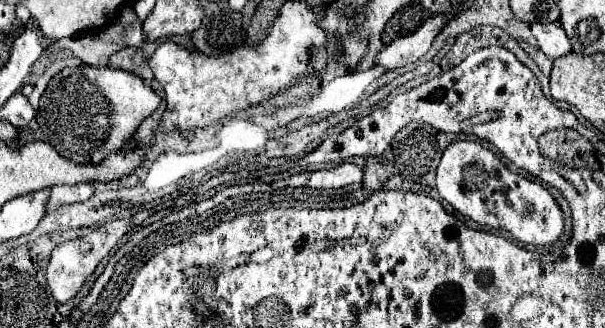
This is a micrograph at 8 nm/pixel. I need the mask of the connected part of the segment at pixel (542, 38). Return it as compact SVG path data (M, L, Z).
M534 23L532 35L548 59L558 59L570 53L570 41L558 23Z

